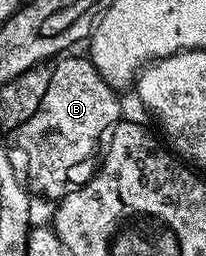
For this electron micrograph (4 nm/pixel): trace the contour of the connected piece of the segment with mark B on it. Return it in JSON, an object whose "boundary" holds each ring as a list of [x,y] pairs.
{"boundary":[[[76,53],[55,60],[50,85],[46,85],[46,97],[42,97],[38,109],[19,124],[20,151],[24,154],[24,171],[28,174],[27,190],[37,191],[51,201],[64,198],[68,174],[91,157],[100,138],[102,143],[122,119],[117,88],[102,78],[91,58],[72,54]]]}

